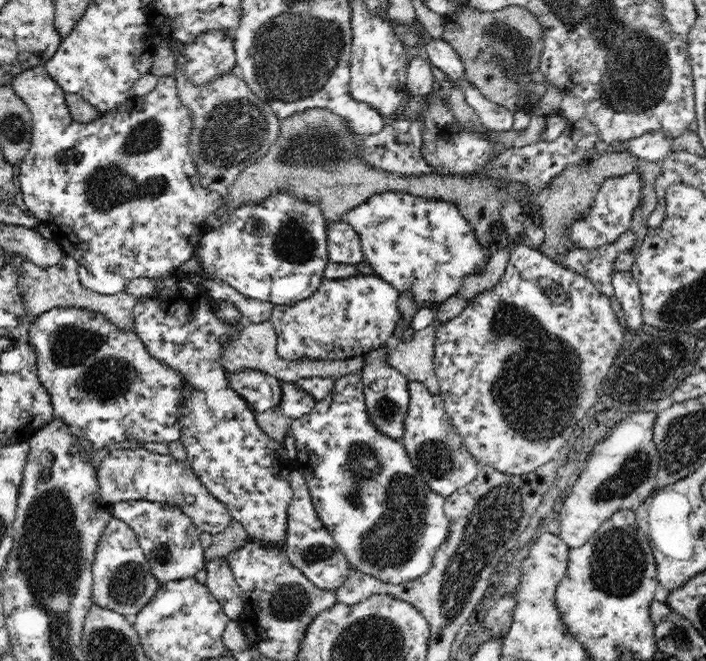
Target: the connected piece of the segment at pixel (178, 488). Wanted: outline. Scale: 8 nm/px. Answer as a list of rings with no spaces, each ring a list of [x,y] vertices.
[[[145,448],[136,450],[112,450],[104,456],[97,468],[97,481],[100,494],[108,504],[127,500],[150,500],[179,508],[188,515],[201,533],[220,534],[230,526],[233,519],[224,503],[200,482],[187,461],[172,455],[160,455]]]

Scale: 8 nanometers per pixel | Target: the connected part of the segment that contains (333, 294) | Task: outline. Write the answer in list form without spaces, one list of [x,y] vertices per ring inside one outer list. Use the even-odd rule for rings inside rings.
[[[369,270],[340,280],[324,279],[308,298],[291,305],[273,305],[271,321],[277,336],[276,351],[288,361],[348,360],[393,343],[394,330],[400,322],[398,296],[396,288]]]

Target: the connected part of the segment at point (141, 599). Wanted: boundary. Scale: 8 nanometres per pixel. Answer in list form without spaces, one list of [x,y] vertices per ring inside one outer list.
[[[114,516],[110,517],[100,537],[91,571],[94,604],[118,612],[131,620],[152,600],[160,587],[160,581],[151,573],[136,533],[130,525]]]

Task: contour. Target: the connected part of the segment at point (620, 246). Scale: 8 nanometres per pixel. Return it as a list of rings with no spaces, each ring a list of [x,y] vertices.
[[[627,230],[620,238],[616,238],[613,244],[605,245],[600,249],[592,251],[586,249],[570,250],[564,256],[564,260],[561,260],[561,264],[564,268],[570,268],[572,272],[589,278],[598,292],[610,298],[615,294],[611,283],[612,275],[616,271],[614,262],[619,254],[634,248],[637,242],[636,234]]]

